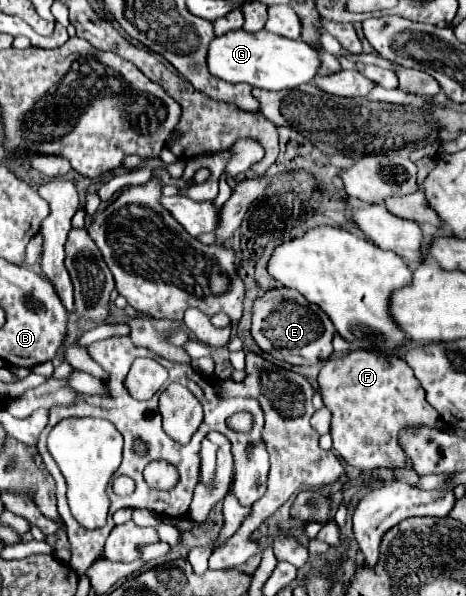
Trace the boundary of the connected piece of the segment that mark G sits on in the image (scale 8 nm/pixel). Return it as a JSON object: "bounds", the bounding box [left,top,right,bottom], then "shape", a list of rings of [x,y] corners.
{"bounds":[208,29,318,91],"shape":[[[244,29],[228,31],[220,37],[214,37],[208,47],[208,71],[210,75],[228,81],[228,83],[248,83],[266,91],[284,91],[296,89],[300,83],[310,83],[318,73],[318,55],[316,51],[298,41],[272,35],[266,29],[258,33],[246,33]]]}

